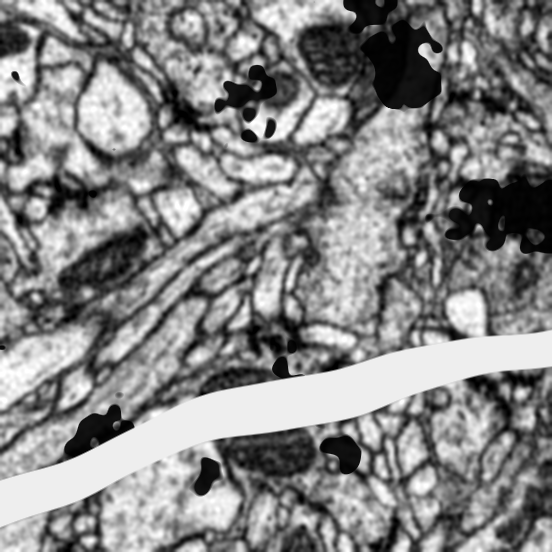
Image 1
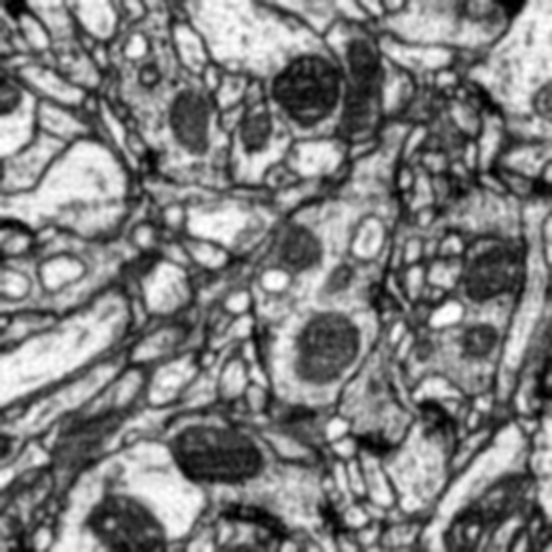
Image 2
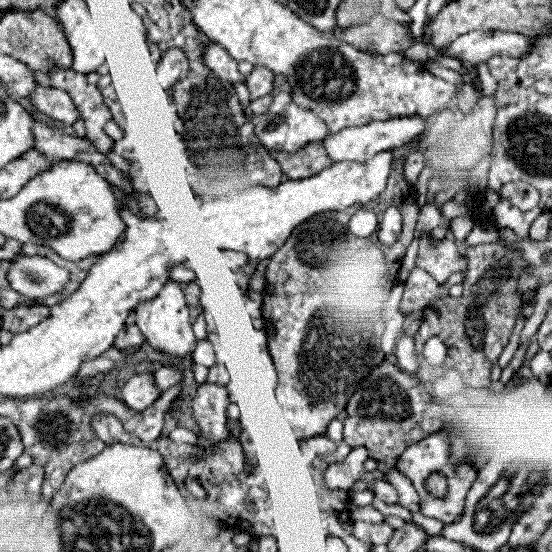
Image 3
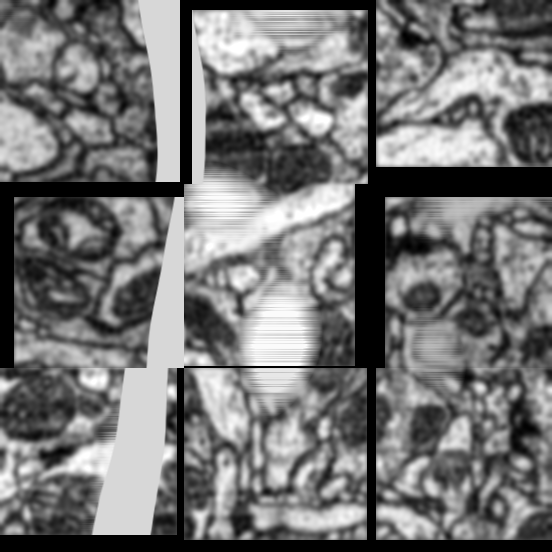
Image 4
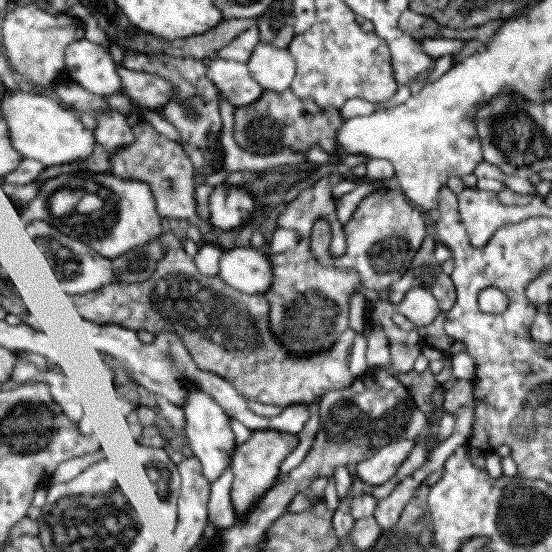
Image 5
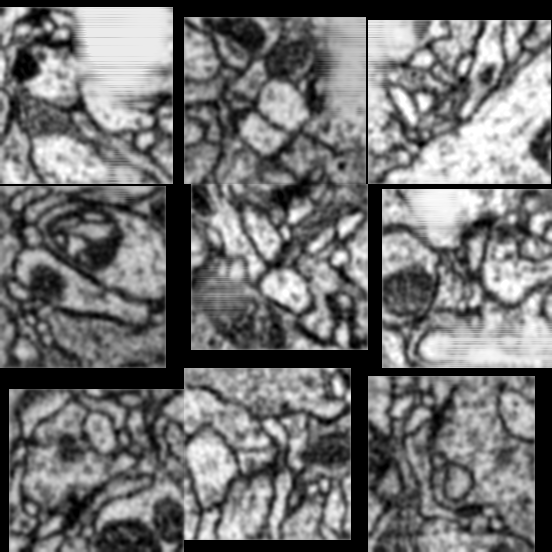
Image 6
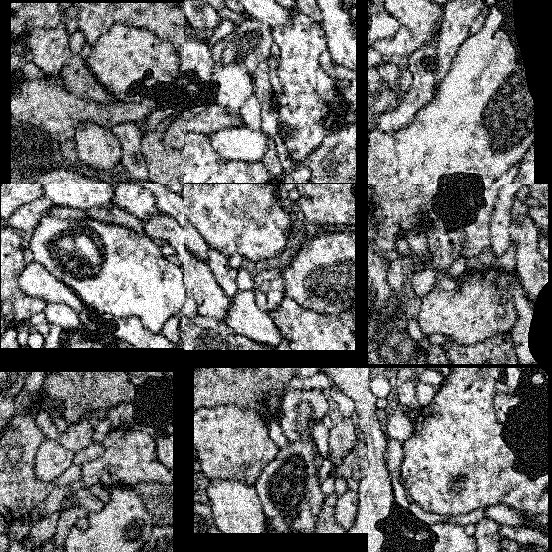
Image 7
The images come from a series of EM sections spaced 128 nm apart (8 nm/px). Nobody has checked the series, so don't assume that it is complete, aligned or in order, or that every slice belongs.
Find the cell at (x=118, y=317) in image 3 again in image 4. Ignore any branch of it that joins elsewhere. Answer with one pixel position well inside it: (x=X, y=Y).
(x=461, y=156)

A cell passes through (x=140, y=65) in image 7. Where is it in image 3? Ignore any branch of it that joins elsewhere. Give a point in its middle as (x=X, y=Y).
(x=345, y=87)

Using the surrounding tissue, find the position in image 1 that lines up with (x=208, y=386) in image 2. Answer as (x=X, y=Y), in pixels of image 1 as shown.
(x=241, y=334)

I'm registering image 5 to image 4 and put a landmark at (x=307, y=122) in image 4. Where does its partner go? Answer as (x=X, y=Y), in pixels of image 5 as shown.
(x=266, y=84)

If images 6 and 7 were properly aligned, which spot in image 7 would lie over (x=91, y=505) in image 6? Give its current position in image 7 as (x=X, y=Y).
(x=56, y=520)

